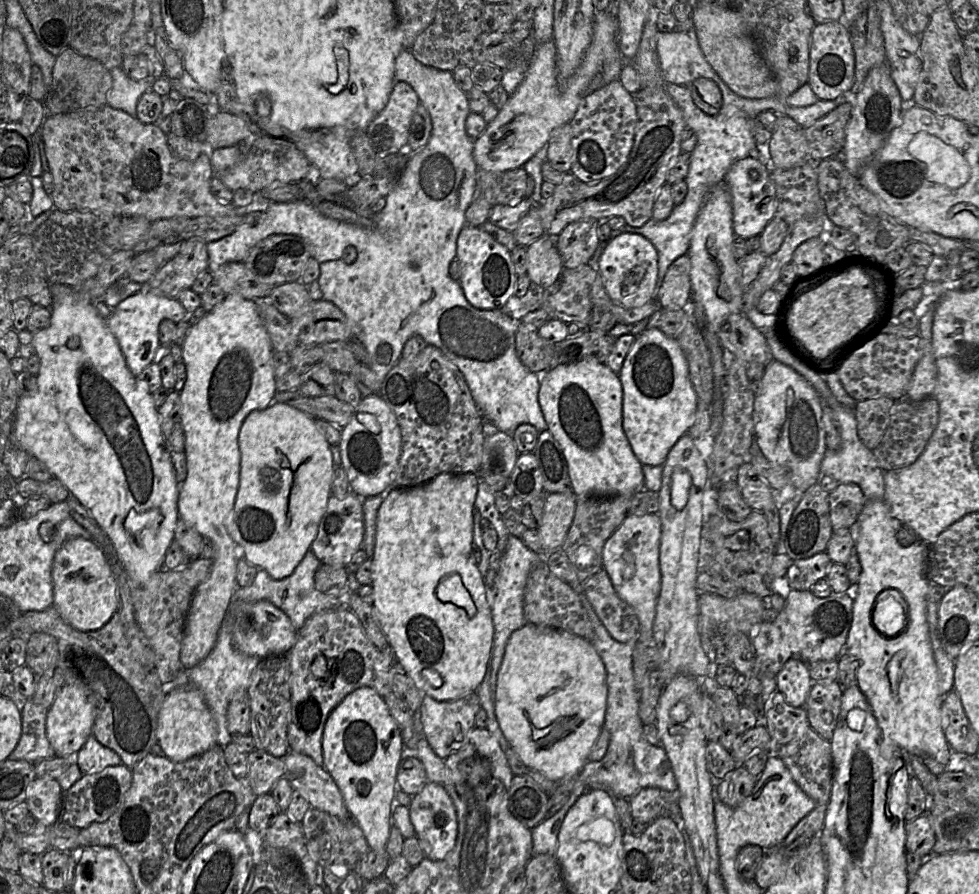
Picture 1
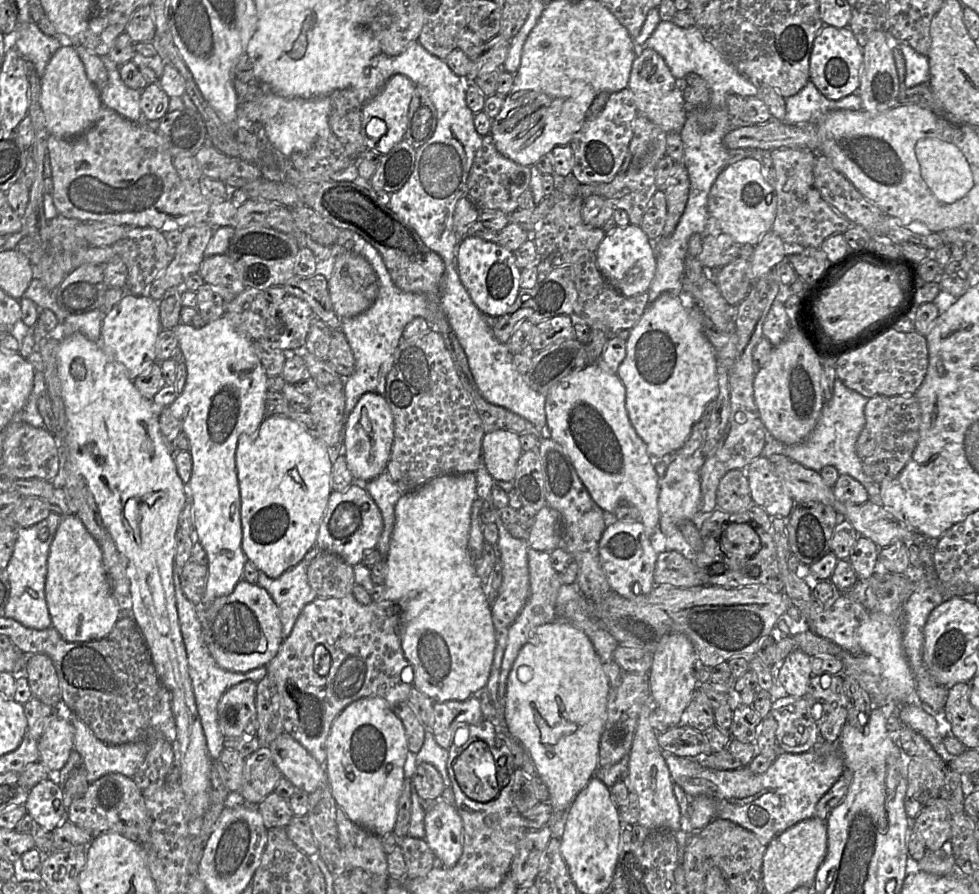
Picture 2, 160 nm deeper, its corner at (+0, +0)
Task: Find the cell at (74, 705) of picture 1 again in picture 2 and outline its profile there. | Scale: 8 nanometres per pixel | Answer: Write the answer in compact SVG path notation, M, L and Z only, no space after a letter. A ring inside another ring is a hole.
M53 712L52 719L38 741L39 761L51 772L66 764L74 749L74 726Z

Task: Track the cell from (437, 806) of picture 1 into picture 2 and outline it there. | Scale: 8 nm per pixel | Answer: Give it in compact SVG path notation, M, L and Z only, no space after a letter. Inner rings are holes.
M437 799L433 808L426 812L425 838L434 854L438 865L446 868L453 867L463 852L463 823L455 805L450 805L443 799Z

